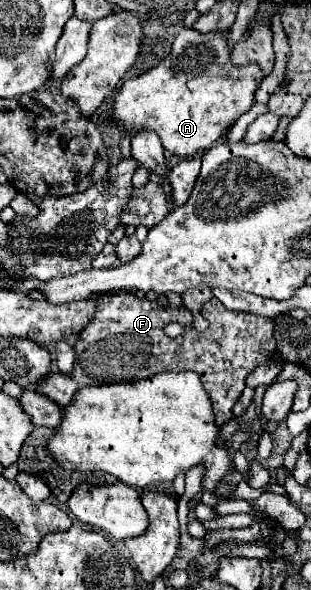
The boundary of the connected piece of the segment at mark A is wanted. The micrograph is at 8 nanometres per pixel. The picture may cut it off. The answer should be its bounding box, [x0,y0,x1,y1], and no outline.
[111,29,263,157]

